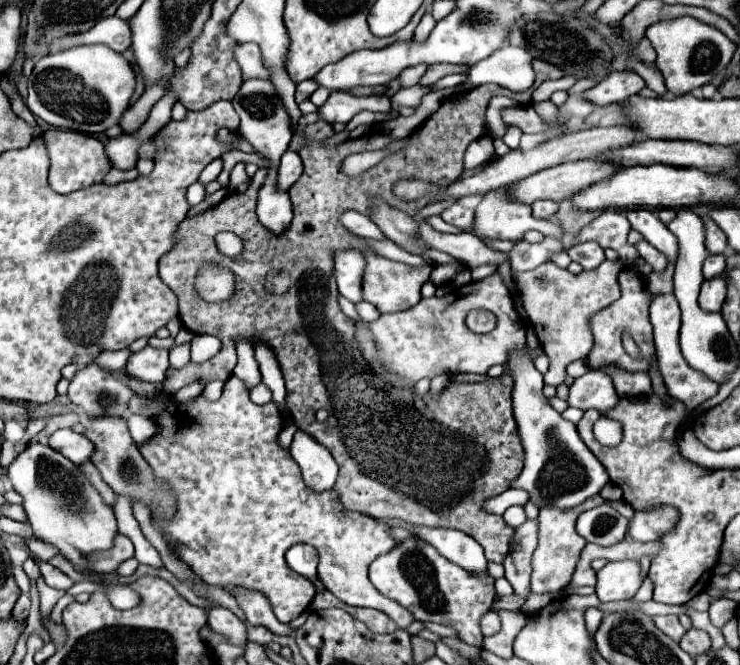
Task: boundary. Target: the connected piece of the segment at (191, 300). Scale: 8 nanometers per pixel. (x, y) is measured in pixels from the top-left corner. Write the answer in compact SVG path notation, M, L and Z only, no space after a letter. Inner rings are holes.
M534 59L532 67L536 71L536 81L524 93L512 93L498 85L480 85L480 87L474 87L472 91L450 95L448 99L442 101L436 113L432 113L418 129L414 129L404 139L406 143L402 149L390 153L378 165L370 167L368 171L356 177L342 173L342 161L348 155L360 153L360 151L386 149L394 141L402 141L402 139L394 139L384 131L372 131L360 139L348 139L340 143L336 149L322 149L318 147L318 143L312 143L308 149L302 149L300 157L304 163L304 173L288 191L292 209L294 209L292 231L286 231L282 237L272 235L258 223L256 197L266 179L264 169L258 169L246 193L228 193L218 205L210 207L202 215L194 219L184 219L176 231L176 245L160 259L160 265L158 265L160 279L178 297L178 309L180 309L178 315L184 327L192 333L200 333L200 335L206 333L222 339L222 351L216 357L204 363L190 363L180 369L168 369L164 379L164 391L178 391L184 385L198 379L226 381L232 375L232 369L236 365L234 339L236 337L250 339L254 335L266 341L276 351L282 375L286 379L286 391L288 391L286 405L294 417L294 423L298 425L298 429L306 431L324 447L328 447L340 467L338 479L334 483L334 491L338 493L346 509L362 511L374 519L402 519L412 525L464 531L484 547L486 559L498 565L502 565L502 561L506 559L506 553L510 553L510 541L512 541L514 529L508 527L500 515L488 513L484 509L484 503L486 499L506 491L522 471L524 453L516 431L516 423L512 415L512 397L510 397L514 379L510 375L502 375L486 383L450 381L450 385L446 385L446 389L440 395L426 393L422 399L414 399L412 387L384 383L384 379L380 379L362 357L360 343L356 339L356 323L340 311L338 289L334 281L334 253L342 249L358 249L362 253L372 251L366 245L366 241L362 241L362 237L356 237L340 223L340 215L346 211L358 211L370 217L374 211L372 197L384 199L384 203L388 203L398 211L408 213L410 217L422 209L422 207L398 207L398 199L392 195L392 185L398 179L418 177L418 179L442 183L442 185L456 181L464 169L466 147L488 133L484 111L490 97L506 95L520 105L530 105L532 93L542 81L560 79L564 75L560 67L540 59ZM220 231L232 231L244 241L244 251L238 259L228 259L218 253L214 237ZM202 267L218 267L218 269L232 271L236 277L234 295L222 303L206 303L194 289L194 281Z

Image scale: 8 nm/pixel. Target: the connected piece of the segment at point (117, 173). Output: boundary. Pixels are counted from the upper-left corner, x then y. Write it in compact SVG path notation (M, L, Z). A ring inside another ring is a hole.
M113 167L106 174L106 177L104 177L104 183L106 183L106 185L113 185L121 181L134 180L138 176L139 176L139 172L137 171L136 168L128 170L128 171L122 171Z

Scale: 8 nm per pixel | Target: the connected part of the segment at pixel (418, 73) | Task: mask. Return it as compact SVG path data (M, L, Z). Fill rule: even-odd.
M416 65L416 67L404 69L400 75L401 88L418 84L418 79L424 75L424 71L426 71L426 65Z

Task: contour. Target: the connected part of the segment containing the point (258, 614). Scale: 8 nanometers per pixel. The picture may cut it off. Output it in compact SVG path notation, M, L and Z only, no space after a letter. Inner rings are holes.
M234 589L234 597L238 601L238 605L244 609L246 619L250 625L264 625L266 629L270 629L276 635L286 635L286 637L294 637L296 629L292 625L280 623L274 613L270 603L266 601L264 595L260 593L250 593L250 591L242 591L242 589Z

